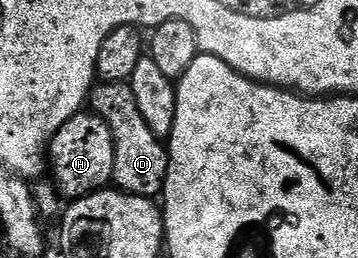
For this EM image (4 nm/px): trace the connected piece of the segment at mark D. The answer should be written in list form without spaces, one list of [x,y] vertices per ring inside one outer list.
[[[123,81],[98,84],[91,93],[91,109],[102,117],[107,127],[111,127],[117,144],[117,166],[112,184],[122,193],[150,199],[160,198],[167,179],[169,150],[166,142],[155,136],[147,123],[143,123],[143,115],[139,115],[139,103],[135,103],[131,87]]]

